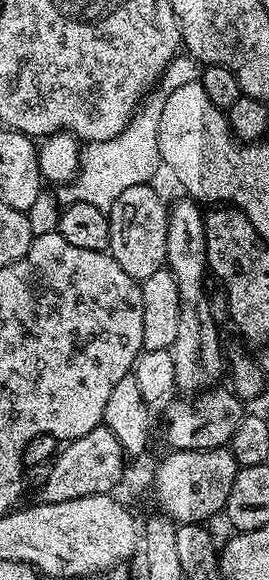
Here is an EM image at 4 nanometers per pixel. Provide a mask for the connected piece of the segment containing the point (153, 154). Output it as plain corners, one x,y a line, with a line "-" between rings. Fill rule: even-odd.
177,54
164,67
160,79
153,83
150,91
140,101
132,114
132,120
114,138
106,142
85,143
80,149
80,169
70,181
72,200
90,202
105,210
111,208
118,194
124,194
130,186
149,183
156,171
161,171
160,151
158,150
158,122
162,120
162,106
178,86
198,79
198,64
187,54

